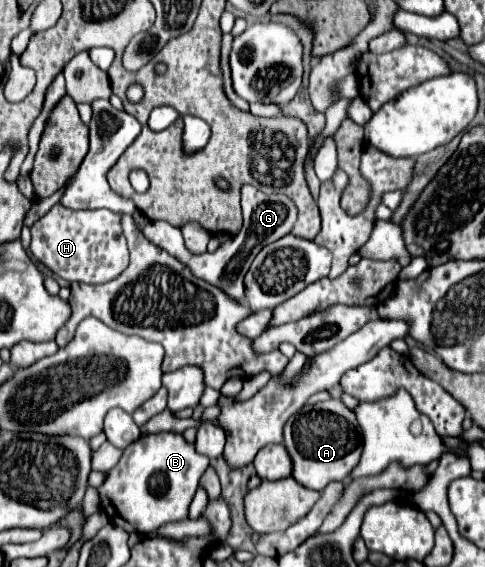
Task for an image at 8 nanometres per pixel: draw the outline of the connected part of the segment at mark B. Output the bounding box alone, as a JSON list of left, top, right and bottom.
[98,432,210,534]

